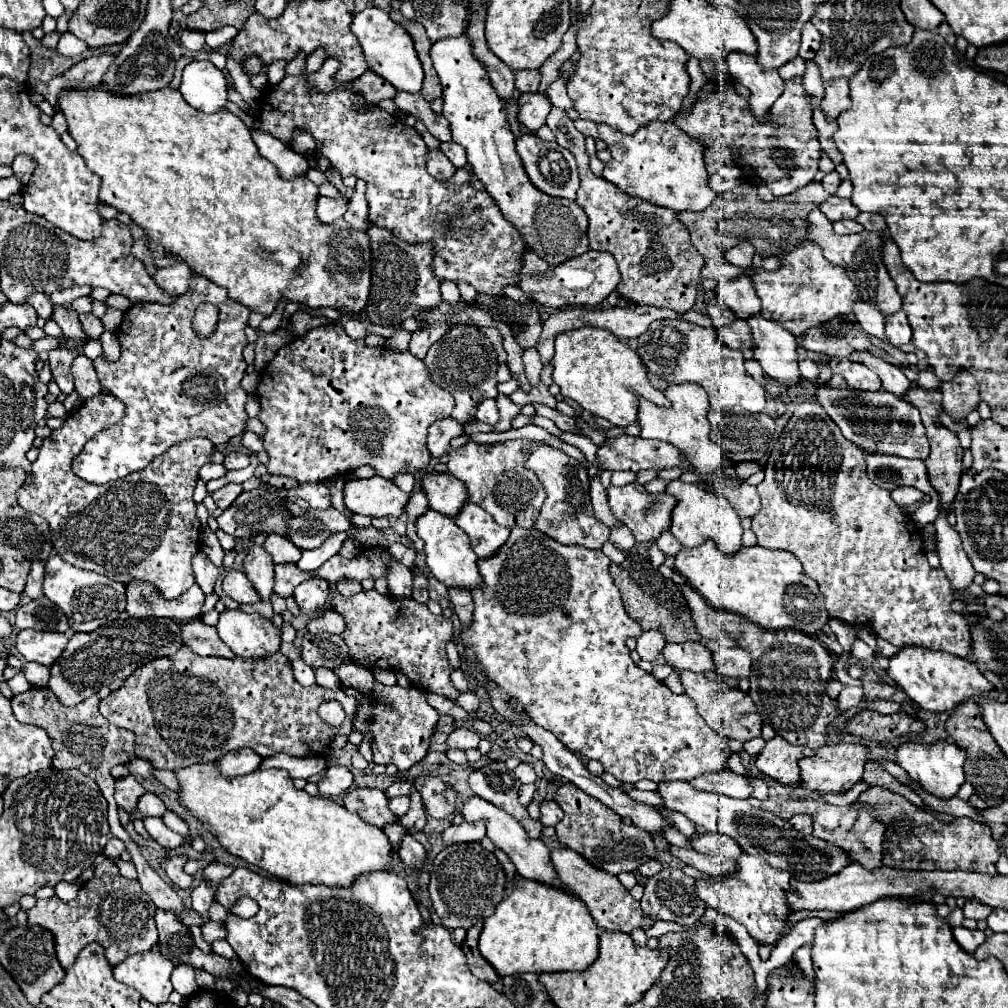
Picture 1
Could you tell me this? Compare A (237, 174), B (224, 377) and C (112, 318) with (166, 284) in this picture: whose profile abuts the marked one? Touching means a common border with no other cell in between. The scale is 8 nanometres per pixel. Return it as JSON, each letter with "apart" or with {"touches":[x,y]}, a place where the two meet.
{"A":{"touches":[188,266]},"B":{"touches":[187,289]},"C":"apart"}

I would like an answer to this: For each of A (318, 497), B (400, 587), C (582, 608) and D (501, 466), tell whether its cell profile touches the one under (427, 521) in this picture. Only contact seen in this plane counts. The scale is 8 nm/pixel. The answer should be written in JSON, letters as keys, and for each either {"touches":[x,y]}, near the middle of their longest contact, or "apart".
{"A":"apart","B":"apart","C":{"touches":[480,575]},"D":"apart"}

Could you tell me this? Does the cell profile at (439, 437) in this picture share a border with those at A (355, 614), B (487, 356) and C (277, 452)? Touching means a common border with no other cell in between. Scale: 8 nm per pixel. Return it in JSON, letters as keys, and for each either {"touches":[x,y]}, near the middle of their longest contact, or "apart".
{"A":"apart","B":{"touches":[456,420]},"C":{"touches":[426,435]}}

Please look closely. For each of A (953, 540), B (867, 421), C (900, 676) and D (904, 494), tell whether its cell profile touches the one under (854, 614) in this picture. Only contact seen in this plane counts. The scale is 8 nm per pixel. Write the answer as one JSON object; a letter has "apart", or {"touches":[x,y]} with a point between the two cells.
{"A":{"touches":[946,578]},"B":{"touches":[845,437]},"C":{"touches":[936,650]},"D":{"touches":[893,501]}}

